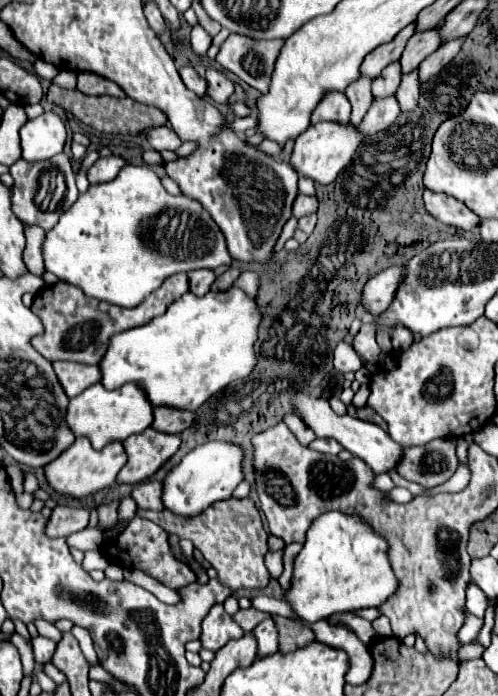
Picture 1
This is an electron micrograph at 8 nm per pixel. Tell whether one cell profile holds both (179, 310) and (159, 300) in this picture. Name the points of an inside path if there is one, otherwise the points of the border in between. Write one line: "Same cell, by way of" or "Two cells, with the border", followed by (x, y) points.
Two cells, with the border (103, 357), (112, 335), (151, 323), (152, 319), (163, 315), (174, 301), (177, 301), (184, 293), (188, 292)

